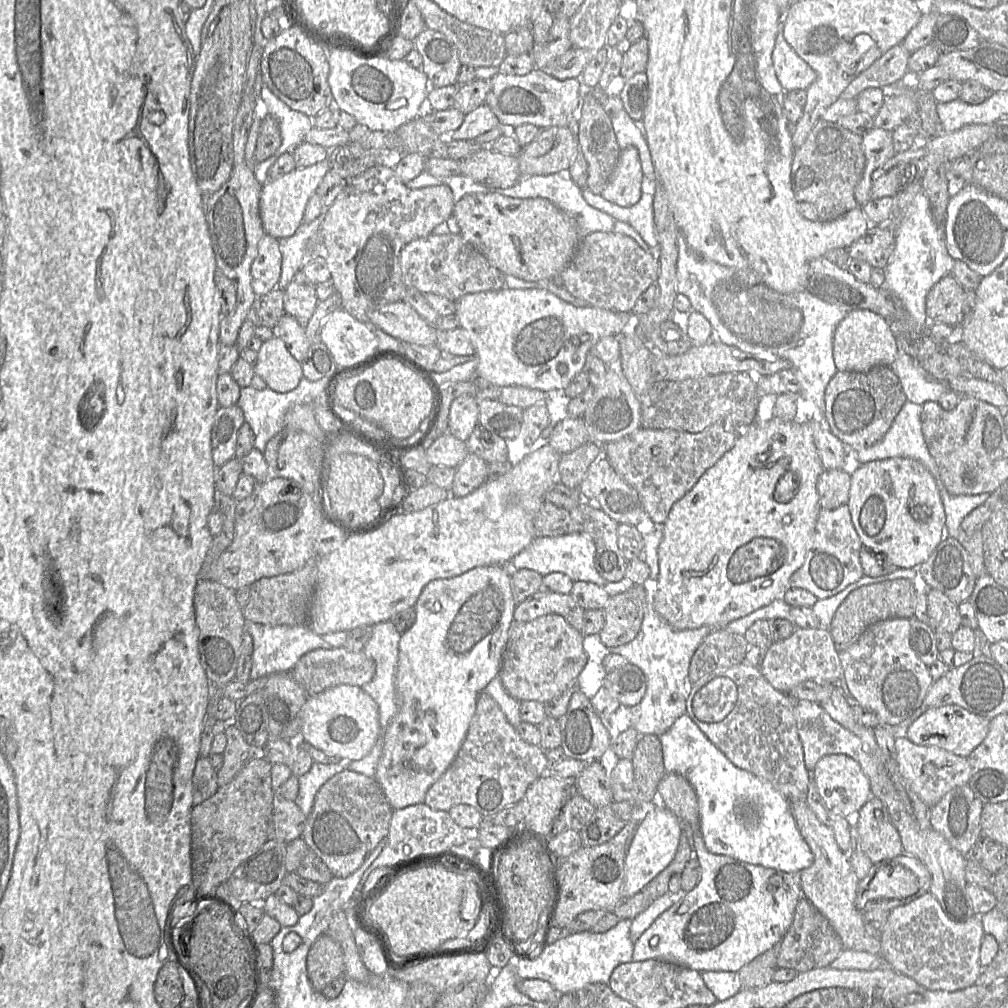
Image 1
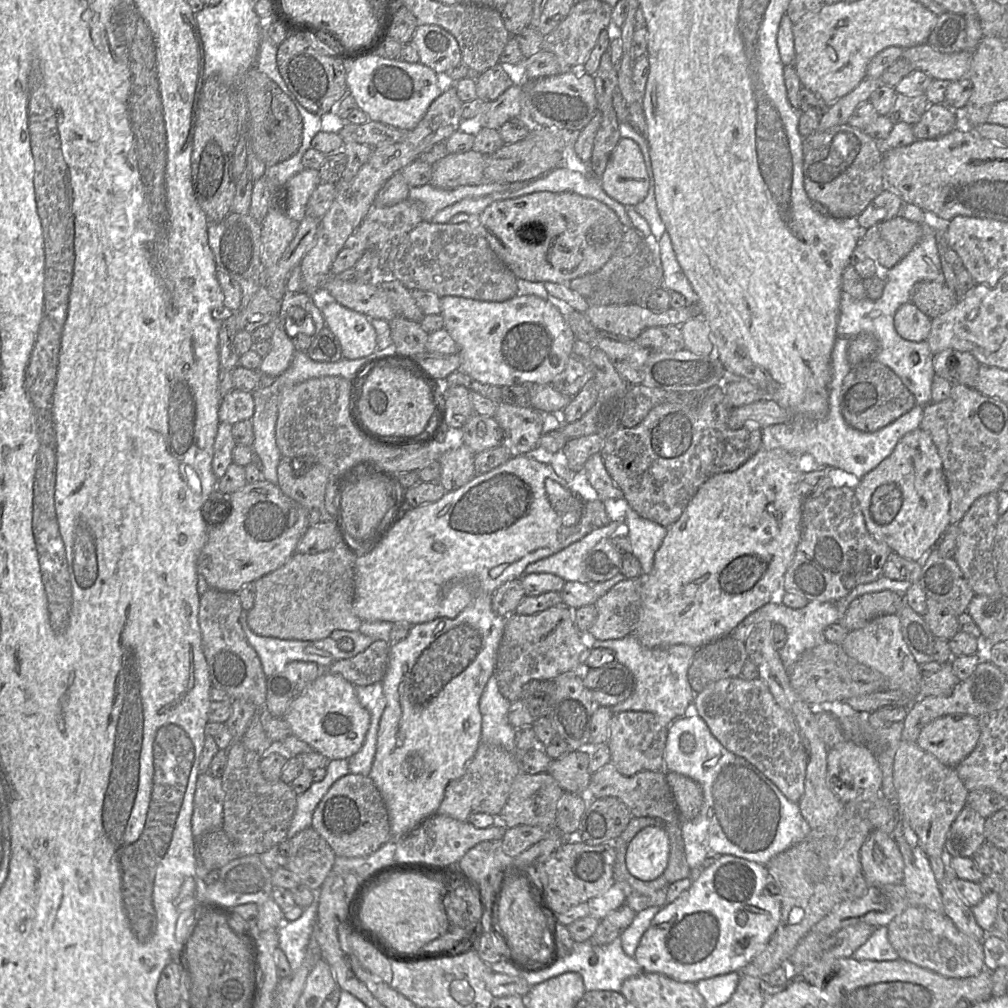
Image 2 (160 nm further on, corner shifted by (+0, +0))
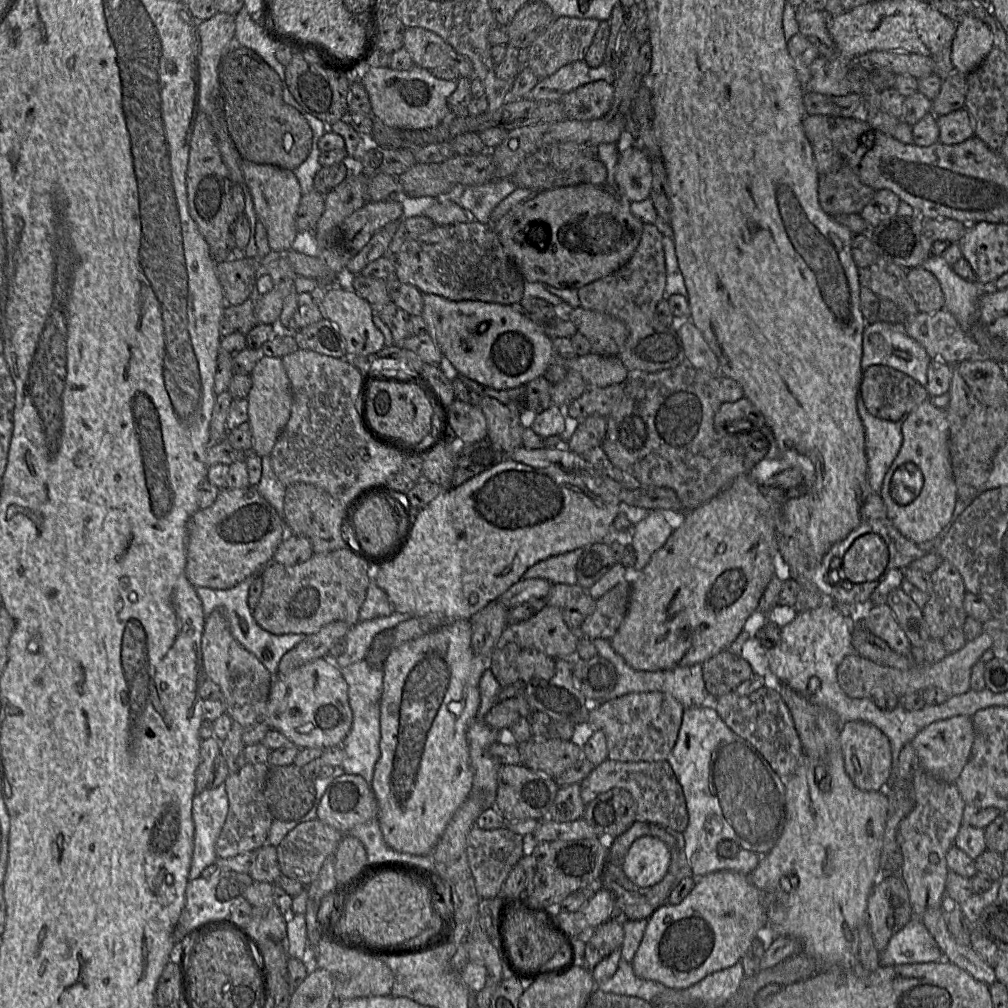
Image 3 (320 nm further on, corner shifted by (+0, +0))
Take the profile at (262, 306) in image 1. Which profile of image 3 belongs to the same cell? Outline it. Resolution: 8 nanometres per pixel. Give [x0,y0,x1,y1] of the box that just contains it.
[220,298,257,338]

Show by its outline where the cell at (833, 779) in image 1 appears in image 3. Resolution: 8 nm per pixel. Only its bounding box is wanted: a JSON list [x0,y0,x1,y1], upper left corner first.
[840,721,892,791]

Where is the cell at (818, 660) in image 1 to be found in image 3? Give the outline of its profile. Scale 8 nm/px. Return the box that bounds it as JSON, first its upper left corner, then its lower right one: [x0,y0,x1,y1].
[837,626,994,698]

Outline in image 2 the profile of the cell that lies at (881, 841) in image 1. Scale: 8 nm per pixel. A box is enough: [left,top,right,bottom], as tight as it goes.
[860,830,904,887]

